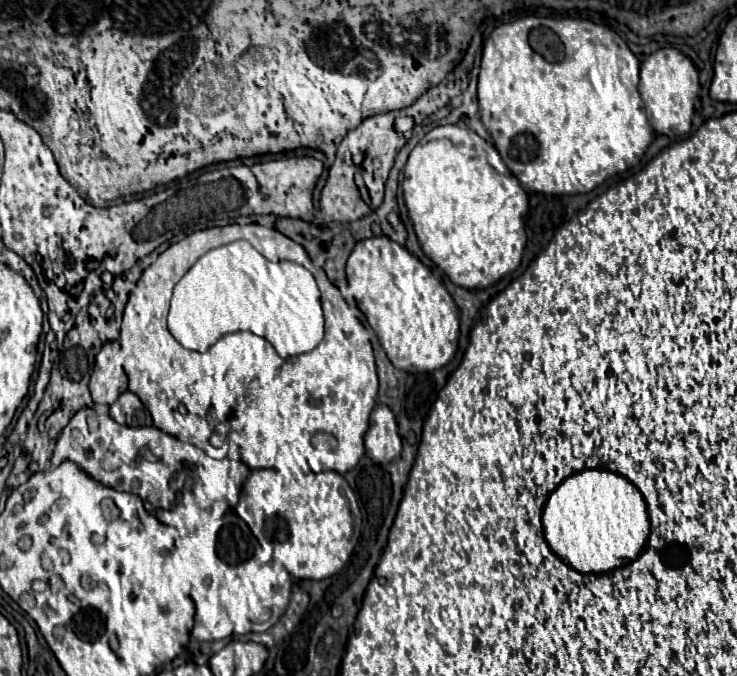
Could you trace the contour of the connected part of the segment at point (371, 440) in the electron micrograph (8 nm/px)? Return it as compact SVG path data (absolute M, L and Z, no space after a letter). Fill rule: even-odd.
M379 404L371 412L369 430L365 434L367 456L377 464L387 464L401 454L401 436L397 432L397 422L393 412Z

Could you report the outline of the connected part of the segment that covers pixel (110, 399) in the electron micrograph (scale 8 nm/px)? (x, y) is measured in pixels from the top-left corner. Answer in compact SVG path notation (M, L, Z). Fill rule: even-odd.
M109 341L103 344L101 352L95 358L95 364L93 364L93 370L91 370L91 382L89 382L89 390L91 390L91 396L93 396L95 404L107 404L109 406L117 400L119 394L128 389L127 375L123 371L123 367L117 362L120 361L119 353L121 353L119 342Z

